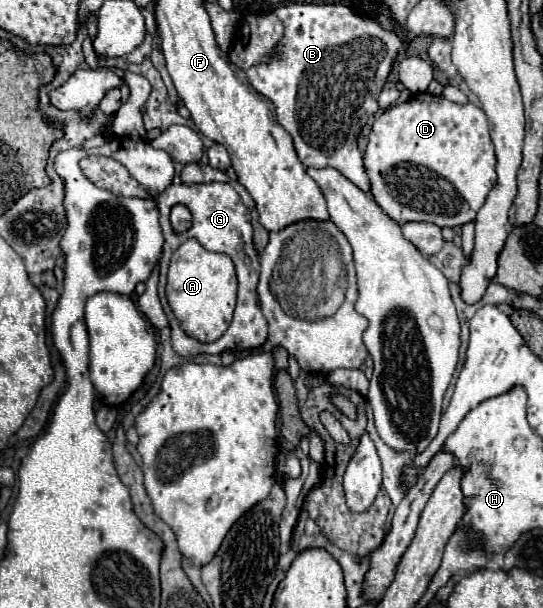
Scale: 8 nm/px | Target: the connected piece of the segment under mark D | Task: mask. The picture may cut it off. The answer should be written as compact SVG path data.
M413 96L405 104L387 108L375 122L365 150L365 170L371 180L371 196L395 222L405 224L411 220L433 222L437 226L463 226L475 220L477 210L483 206L489 190L493 188L495 152L489 138L489 122L481 108L475 104L455 104L443 96Z

